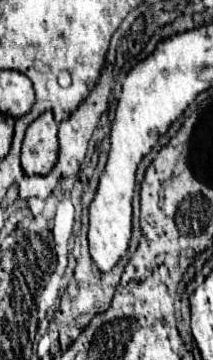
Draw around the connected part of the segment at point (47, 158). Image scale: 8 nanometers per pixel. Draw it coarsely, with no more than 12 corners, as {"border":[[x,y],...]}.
{"border":[[45,111],[27,127],[21,167],[47,175],[57,157],[57,121]]}

